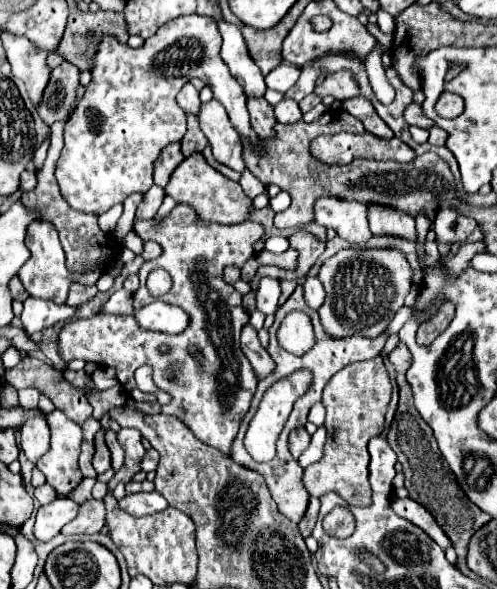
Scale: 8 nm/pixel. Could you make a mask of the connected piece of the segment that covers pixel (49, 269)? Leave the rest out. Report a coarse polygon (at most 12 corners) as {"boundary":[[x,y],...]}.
{"boundary":[[55,226],[27,228],[31,258],[19,278],[33,298],[65,304],[69,286],[95,286],[101,270],[75,274]]}

